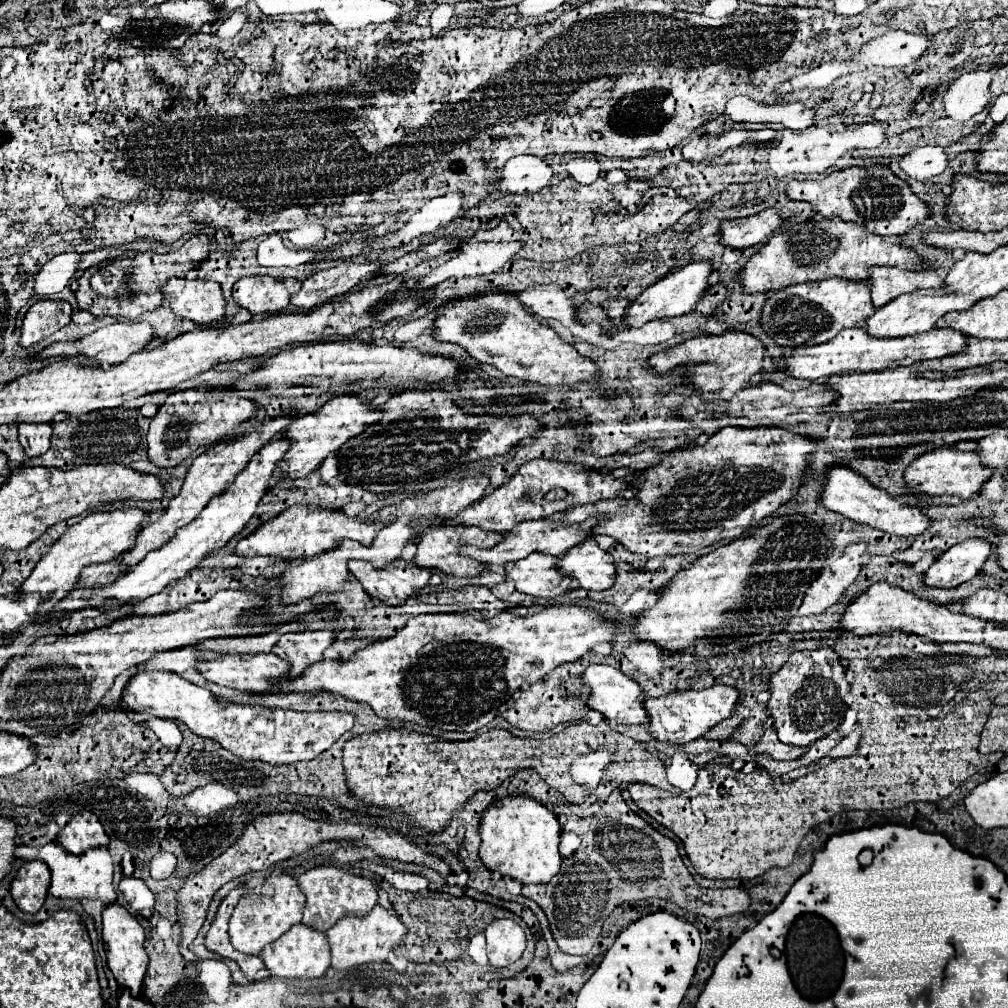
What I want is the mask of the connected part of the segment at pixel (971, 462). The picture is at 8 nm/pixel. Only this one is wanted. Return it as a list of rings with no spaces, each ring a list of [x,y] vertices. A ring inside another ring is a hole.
[[[936,449],[928,451],[924,455],[918,455],[904,471],[904,481],[918,493],[928,493],[928,495],[958,495],[962,499],[972,497],[974,493],[980,491],[982,483],[992,477],[992,471],[984,467],[978,459],[976,453],[966,453],[958,449]]]

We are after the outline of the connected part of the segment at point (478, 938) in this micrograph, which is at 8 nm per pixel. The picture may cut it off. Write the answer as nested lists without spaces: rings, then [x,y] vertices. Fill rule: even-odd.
[[[476,933],[470,939],[470,947],[468,947],[468,955],[478,963],[478,965],[488,965],[488,955],[486,955],[486,939],[484,933]]]

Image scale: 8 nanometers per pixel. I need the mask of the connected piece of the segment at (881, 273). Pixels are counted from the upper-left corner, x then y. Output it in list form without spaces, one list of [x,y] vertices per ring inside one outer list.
[[[872,267],[870,283],[872,283],[872,303],[876,309],[904,293],[912,293],[926,287],[944,287],[944,279],[934,269],[906,271],[896,267]]]

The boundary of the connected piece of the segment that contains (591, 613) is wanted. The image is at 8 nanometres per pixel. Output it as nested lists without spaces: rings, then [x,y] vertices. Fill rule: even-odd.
[[[548,605],[540,613],[524,617],[518,617],[506,609],[500,611],[496,617],[482,621],[476,621],[468,613],[426,613],[410,617],[406,627],[398,635],[386,641],[370,643],[346,661],[324,659],[312,663],[298,677],[288,677],[290,663],[274,653],[230,653],[222,661],[196,661],[196,669],[204,675],[204,679],[226,685],[230,689],[240,689],[248,693],[304,691],[310,695],[328,691],[352,701],[368,703],[378,717],[384,717],[388,721],[410,721],[430,729],[436,727],[442,731],[474,733],[480,727],[488,725],[494,719],[494,711],[504,701],[508,701],[508,695],[512,695],[524,683],[532,685],[556,665],[578,661],[596,643],[612,641],[618,635],[620,627],[622,625],[616,619],[606,619],[604,613],[582,605]]]

